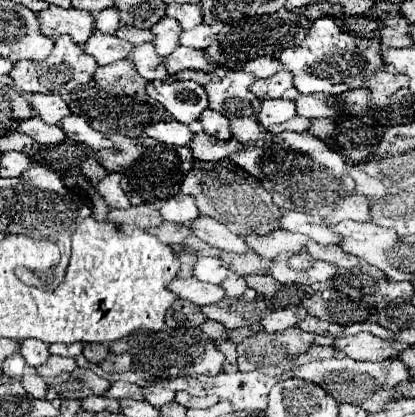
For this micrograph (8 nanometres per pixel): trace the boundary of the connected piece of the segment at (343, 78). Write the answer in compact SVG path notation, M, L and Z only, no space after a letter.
M320 17L308 29L306 39L300 45L288 47L278 57L284 63L284 69L292 71L294 87L308 93L330 93L340 95L350 89L364 87L366 75L374 75L376 71L386 71L386 63L382 59L382 43L380 39L358 37L356 33L344 31L336 19Z

